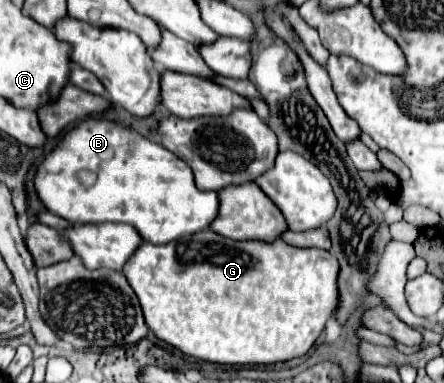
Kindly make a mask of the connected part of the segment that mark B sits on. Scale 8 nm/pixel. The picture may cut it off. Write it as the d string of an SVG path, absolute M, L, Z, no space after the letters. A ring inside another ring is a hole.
M86 118L72 130L64 132L52 152L42 160L34 176L34 188L48 212L72 222L72 224L96 224L96 222L124 222L138 230L142 240L152 244L168 244L176 238L192 236L198 230L206 230L218 212L216 192L202 192L194 184L192 170L156 142L140 136L138 132L110 120ZM80 170L96 174L96 182L86 188L78 180Z

